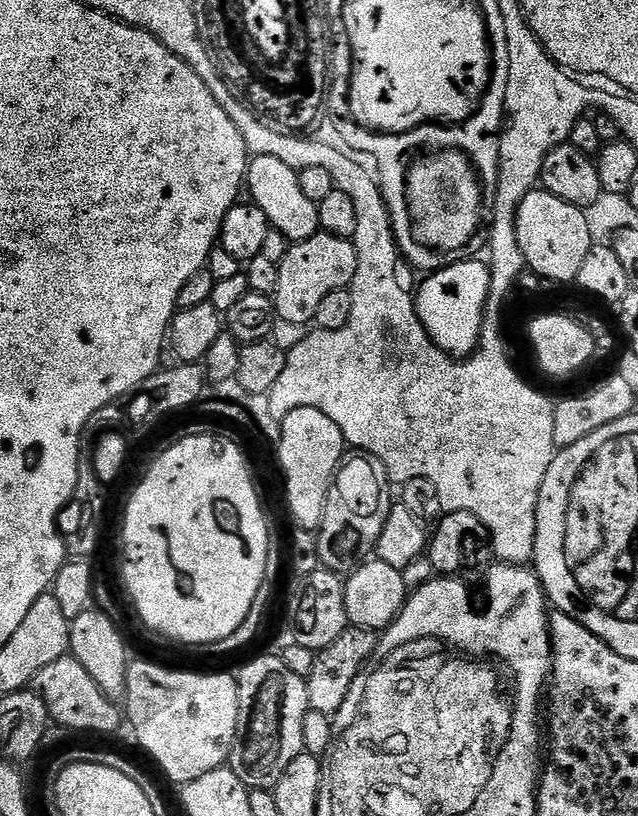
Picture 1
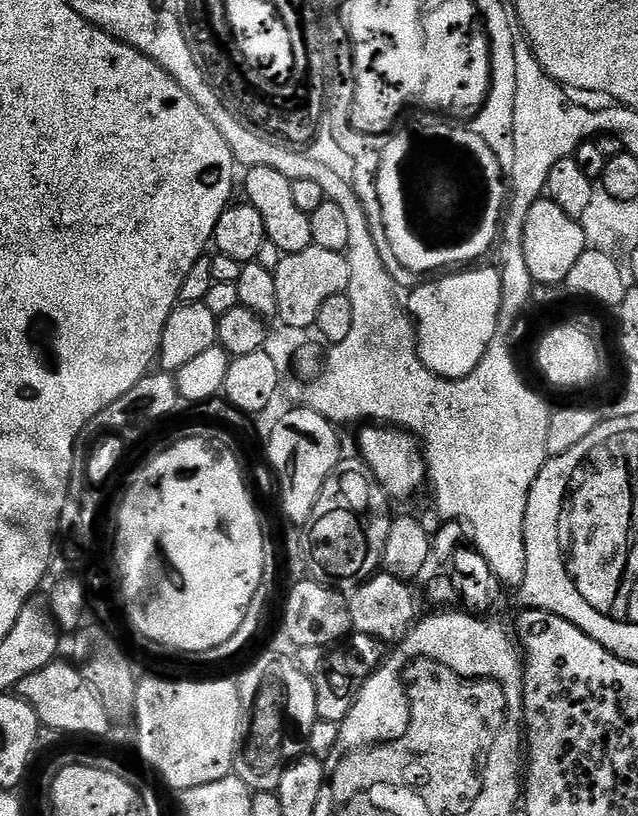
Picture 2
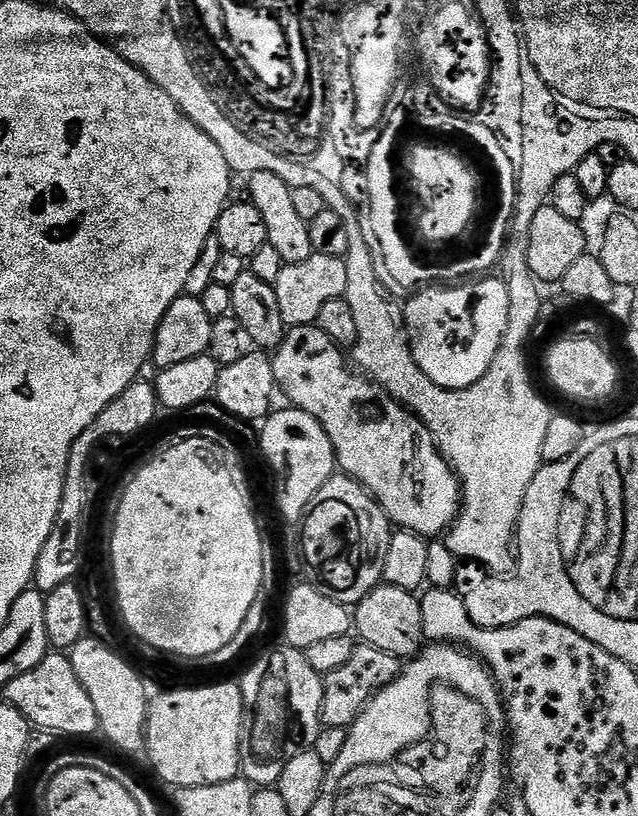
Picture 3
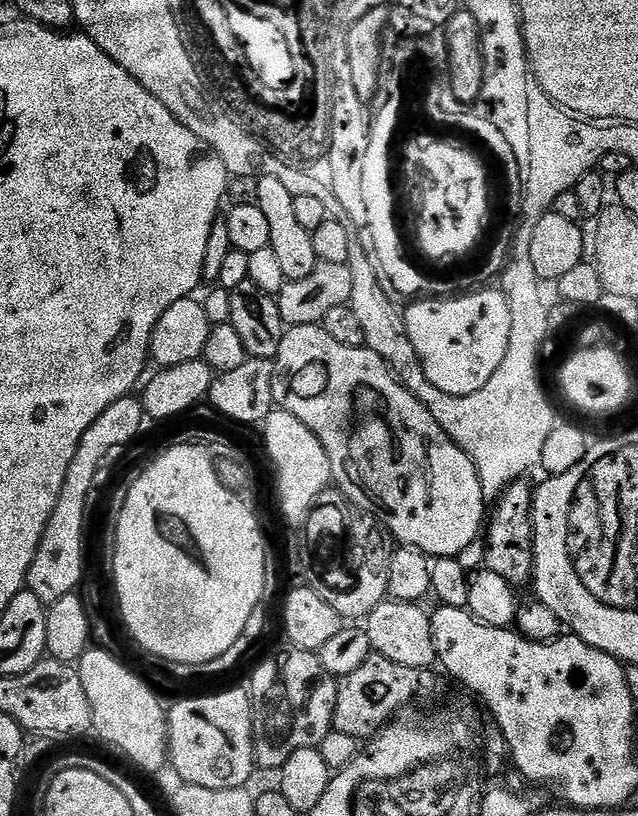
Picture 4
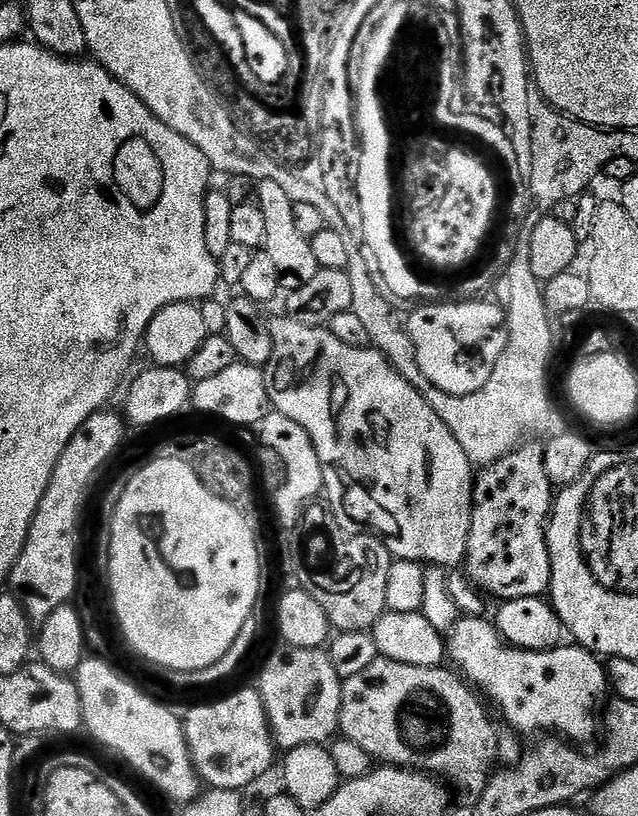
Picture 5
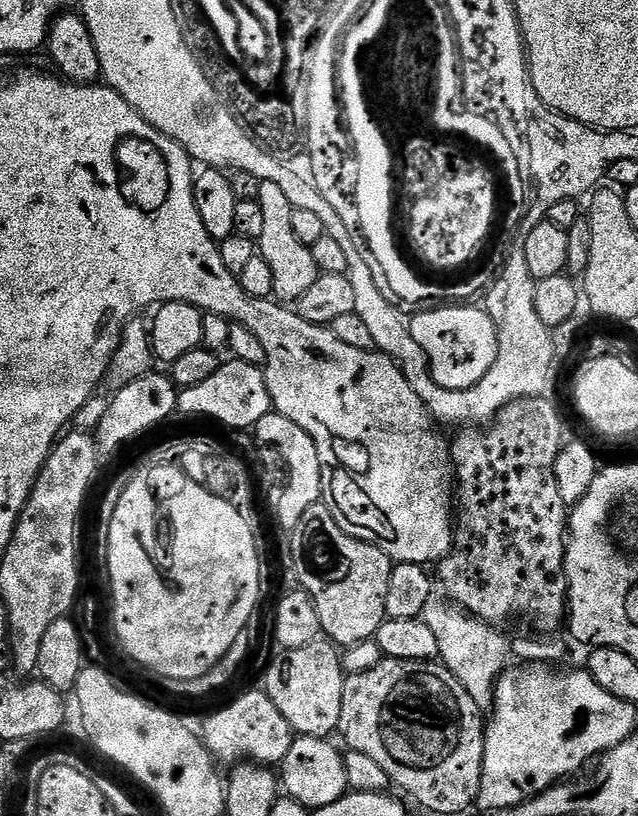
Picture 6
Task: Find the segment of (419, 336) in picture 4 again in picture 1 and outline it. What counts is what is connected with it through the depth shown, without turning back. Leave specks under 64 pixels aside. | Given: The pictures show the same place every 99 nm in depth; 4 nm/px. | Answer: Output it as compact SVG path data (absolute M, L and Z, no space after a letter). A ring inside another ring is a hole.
M462 260L426 279L415 292L416 313L421 327L448 355L464 358L477 349L491 281L491 267L485 261Z

